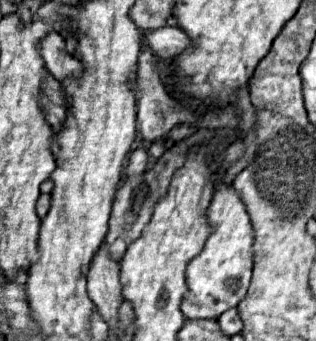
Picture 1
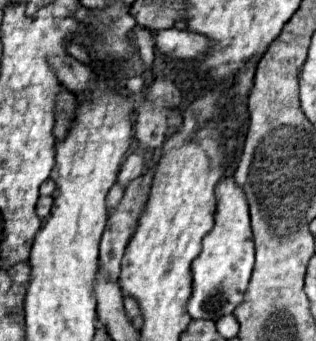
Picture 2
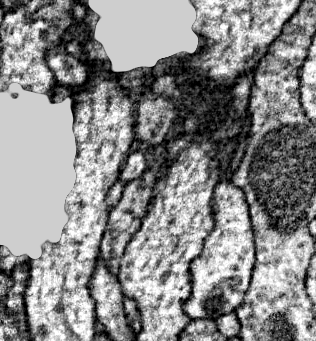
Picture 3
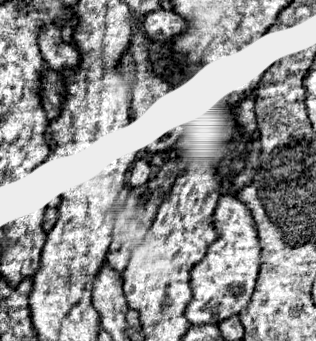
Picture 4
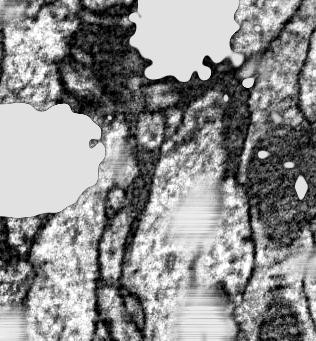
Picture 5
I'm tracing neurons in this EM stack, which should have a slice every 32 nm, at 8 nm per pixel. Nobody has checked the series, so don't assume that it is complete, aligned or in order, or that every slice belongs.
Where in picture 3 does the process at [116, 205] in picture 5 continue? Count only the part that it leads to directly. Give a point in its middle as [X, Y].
[115, 193]

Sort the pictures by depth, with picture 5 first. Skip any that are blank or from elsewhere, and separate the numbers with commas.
5, 2, 3, 4, 1

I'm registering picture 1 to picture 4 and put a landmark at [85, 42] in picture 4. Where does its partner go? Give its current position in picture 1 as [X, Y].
[91, 55]

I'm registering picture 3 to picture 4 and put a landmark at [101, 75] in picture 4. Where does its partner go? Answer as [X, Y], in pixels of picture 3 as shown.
[107, 88]

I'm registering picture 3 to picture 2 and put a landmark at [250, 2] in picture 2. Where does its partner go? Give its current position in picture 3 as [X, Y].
[250, 2]

